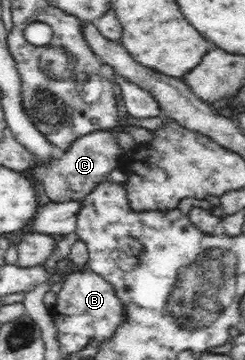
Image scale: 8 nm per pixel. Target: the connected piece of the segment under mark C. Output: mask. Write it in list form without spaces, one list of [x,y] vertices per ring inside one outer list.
[[[111,128],[83,135],[61,158],[51,159],[48,165],[36,168],[35,176],[43,184],[49,202],[81,201],[100,182],[107,181],[107,176],[118,167],[122,155],[123,148],[118,144],[117,133],[118,130]]]

